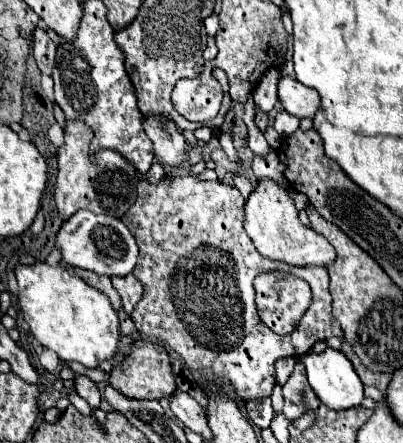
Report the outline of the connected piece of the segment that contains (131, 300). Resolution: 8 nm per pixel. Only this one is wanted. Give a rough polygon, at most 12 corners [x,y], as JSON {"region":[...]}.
{"region":[[134,274],[112,278],[122,298],[124,312],[132,314],[142,298]]}

